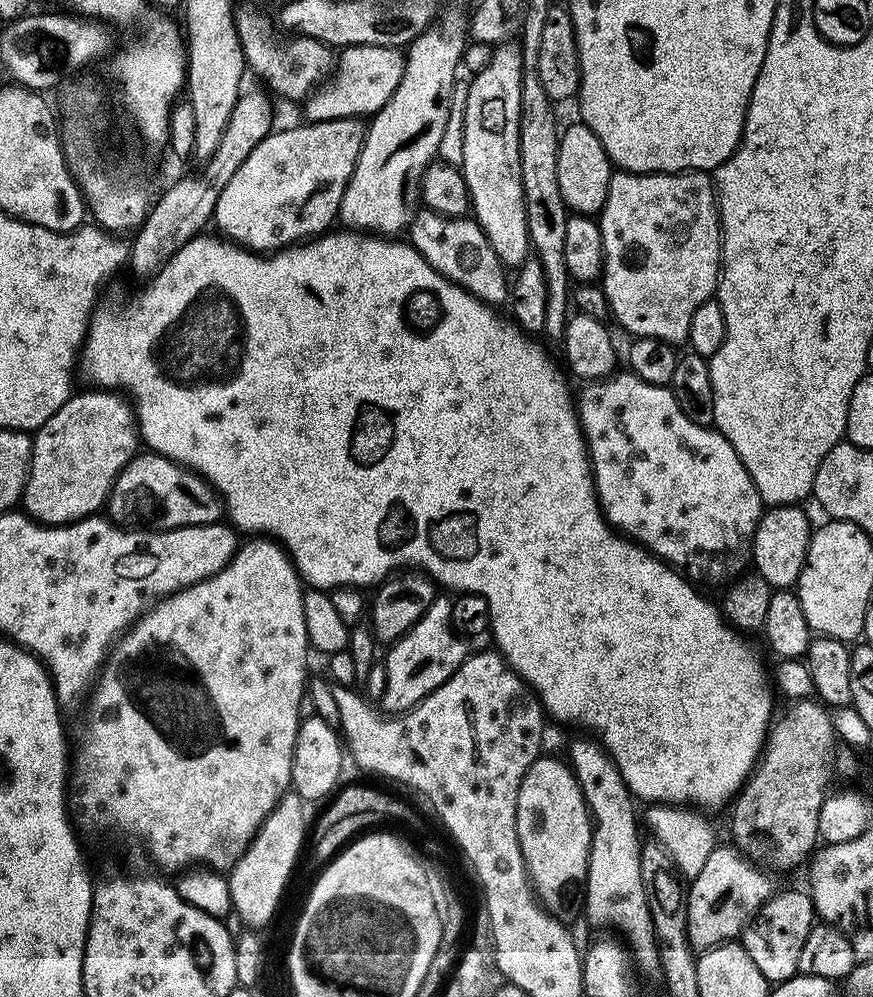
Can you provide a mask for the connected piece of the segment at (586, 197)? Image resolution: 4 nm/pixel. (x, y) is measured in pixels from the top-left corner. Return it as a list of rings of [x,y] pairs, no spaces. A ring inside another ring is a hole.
[[[583,122],[564,124],[557,146],[557,176],[561,197],[568,210],[581,216],[595,217],[604,209],[610,178],[614,171],[612,159],[606,154],[598,134]]]

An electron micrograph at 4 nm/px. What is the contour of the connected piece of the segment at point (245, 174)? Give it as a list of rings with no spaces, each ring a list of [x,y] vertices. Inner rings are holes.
[[[349,118],[347,120],[318,120],[315,121],[314,124],[317,132],[312,132],[312,128],[313,125],[311,123],[300,122],[297,128],[284,128],[281,132],[279,132],[279,130],[269,132],[265,140],[258,142],[258,146],[254,146],[254,150],[250,150],[250,158],[246,158],[246,162],[242,162],[242,166],[238,166],[238,170],[234,170],[234,178],[230,178],[230,182],[226,182],[226,190],[222,190],[222,194],[218,198],[216,215],[214,217],[214,224],[217,224],[217,226],[221,228],[219,231],[223,233],[227,239],[239,244],[241,248],[247,248],[257,254],[267,254],[286,248],[290,244],[315,238],[325,230],[333,227],[332,219],[335,221],[337,217],[339,217],[340,199],[344,196],[346,186],[352,177],[356,159],[360,153],[360,148],[364,144],[366,128],[365,125],[356,118]]]

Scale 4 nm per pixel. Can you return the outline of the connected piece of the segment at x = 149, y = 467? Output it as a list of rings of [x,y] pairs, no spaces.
[[[140,450],[118,474],[108,495],[106,512],[121,526],[151,526],[165,532],[171,528],[217,523],[222,516],[222,500],[216,489],[192,469],[157,452]]]

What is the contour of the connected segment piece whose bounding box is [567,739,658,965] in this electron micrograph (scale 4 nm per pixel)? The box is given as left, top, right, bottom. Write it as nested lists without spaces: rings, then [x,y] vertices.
[[[599,739],[574,741],[568,748],[568,756],[571,770],[594,821],[586,877],[588,893],[584,896],[584,908],[594,923],[609,924],[621,932],[619,935],[634,953],[637,965],[655,965],[658,960],[657,939],[652,921],[650,892],[640,865],[642,839],[640,840],[640,828],[636,825],[637,801],[626,786],[616,761]]]

